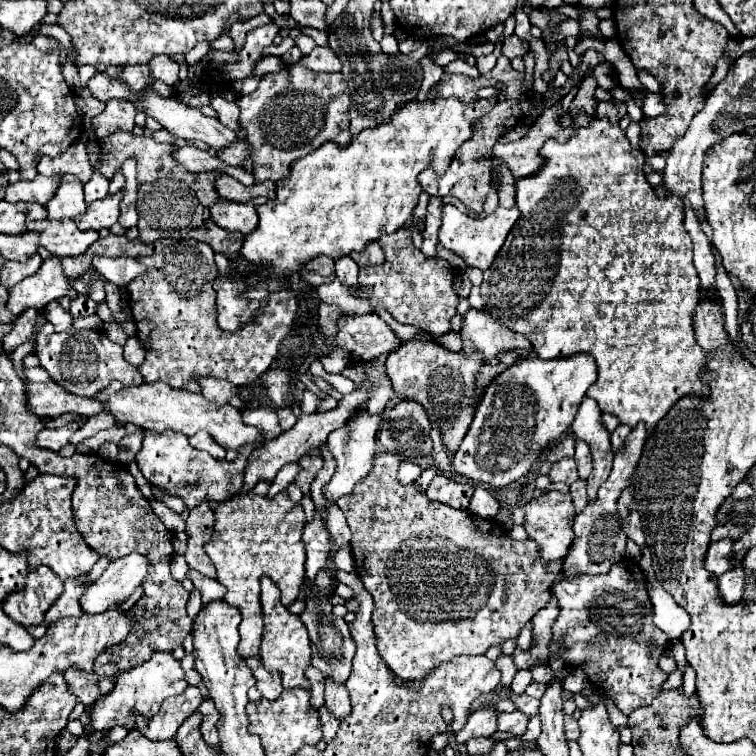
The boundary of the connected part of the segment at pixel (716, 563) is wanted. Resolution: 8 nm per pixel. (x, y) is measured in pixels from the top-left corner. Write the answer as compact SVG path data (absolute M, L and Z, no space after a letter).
M718 540L718 542L712 542L708 552L706 552L706 558L704 558L704 566L708 572L714 572L714 574L724 574L728 570L728 562L730 558L736 558L738 562L742 560L742 556L734 556L734 548L732 548L734 540Z

